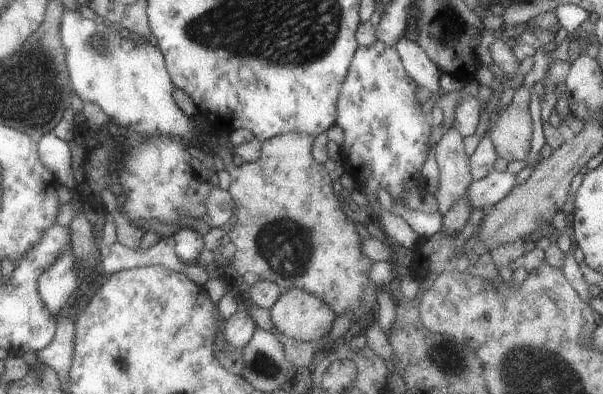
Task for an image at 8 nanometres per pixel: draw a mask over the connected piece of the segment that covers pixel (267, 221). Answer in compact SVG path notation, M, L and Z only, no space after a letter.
M288 132L282 135L274 136L263 143L262 156L259 160L255 162L245 161L242 166L234 166L232 164L233 153L230 146L222 147L221 145L217 148L215 154L221 158L224 162L224 171L227 172L230 179L230 183L227 192L232 194L234 202L236 202L236 213L232 222L232 229L228 232L230 241L234 244L236 248L235 255L232 258L233 269L240 274L243 278L246 274L256 274L260 276L260 279L270 280L275 284L278 284L283 290L288 290L292 288L300 288L301 290L308 290L312 294L316 294L318 298L326 300L328 304L332 304L334 312L338 314L338 317L346 312L353 314L356 320L362 318L362 316L368 316L368 312L372 312L372 308L378 306L378 296L376 296L376 284L374 280L370 280L370 268L374 266L374 260L370 260L364 252L362 252L362 238L358 234L358 228L354 226L354 220L350 214L346 214L344 206L338 202L337 193L334 189L334 184L332 182L332 176L328 172L328 168L318 162L313 154L314 142L316 142L316 136L304 133L294 133Z

